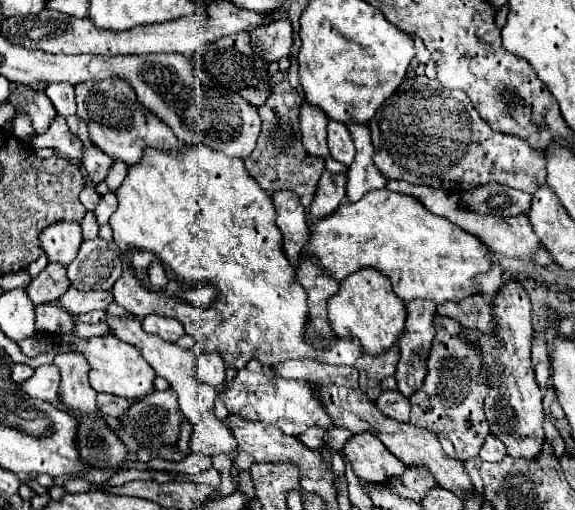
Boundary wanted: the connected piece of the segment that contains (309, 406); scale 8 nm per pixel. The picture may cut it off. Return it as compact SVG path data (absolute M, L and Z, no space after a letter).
M250 360L242 370L238 370L238 374L226 384L220 400L230 414L250 422L272 424L292 436L300 436L310 426L322 426L326 430L332 428L332 418L324 412L322 402L318 400L314 388L308 382L280 378L264 364L258 364L258 360Z

